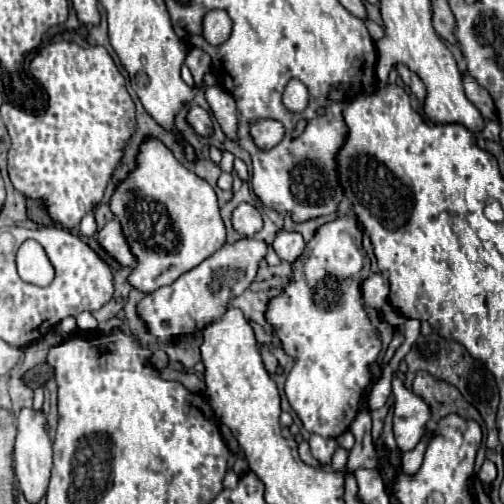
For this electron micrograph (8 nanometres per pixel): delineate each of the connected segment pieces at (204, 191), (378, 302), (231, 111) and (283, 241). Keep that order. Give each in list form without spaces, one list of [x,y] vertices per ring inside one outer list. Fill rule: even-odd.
[[[150,139],[140,147],[138,169],[128,181],[116,187],[110,207],[122,223],[130,249],[138,259],[128,281],[144,293],[170,285],[182,273],[208,259],[226,241],[226,229],[220,219],[214,189],[180,165],[156,139]]]
[[[380,273],[370,275],[362,283],[362,293],[364,293],[364,303],[368,307],[382,307],[390,295],[390,281],[386,277],[382,277]]]
[[[202,87],[204,97],[216,115],[222,131],[238,143],[238,111],[234,97],[228,91],[222,91],[222,87]]]
[[[280,229],[272,241],[272,247],[274,251],[278,253],[280,259],[284,261],[294,261],[300,257],[300,253],[304,251],[304,239],[298,231],[284,231]]]

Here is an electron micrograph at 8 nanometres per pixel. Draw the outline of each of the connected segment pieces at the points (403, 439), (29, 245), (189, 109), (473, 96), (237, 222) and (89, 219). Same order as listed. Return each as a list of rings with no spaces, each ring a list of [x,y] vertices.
[[[394,374],[392,379],[394,402],[394,435],[400,451],[412,451],[426,435],[428,421],[432,419],[430,405],[414,391],[406,389]]]
[[[28,239],[16,251],[16,267],[20,279],[34,285],[48,285],[54,279],[54,267],[50,265],[40,243]]]
[[[186,105],[186,123],[194,129],[194,133],[198,133],[200,137],[212,137],[214,127],[212,127],[212,117],[206,109],[202,109],[200,105]]]
[[[464,75],[464,89],[466,89],[466,97],[478,107],[478,111],[482,113],[482,117],[484,117],[486,121],[498,121],[494,103],[492,103],[492,99],[490,99],[490,93],[488,93],[484,87],[476,85],[468,75]]]
[[[240,203],[232,213],[232,225],[242,237],[254,237],[262,229],[262,215],[250,203]]]
[[[88,213],[88,215],[82,219],[82,223],[80,223],[80,233],[82,233],[82,235],[86,235],[86,237],[94,237],[94,235],[96,235],[96,231],[98,231],[96,219],[94,219],[94,215],[92,215],[92,213]]]

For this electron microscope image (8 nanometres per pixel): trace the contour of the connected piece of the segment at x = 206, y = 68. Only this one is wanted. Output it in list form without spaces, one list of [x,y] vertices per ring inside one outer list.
[[[190,49],[190,53],[186,55],[186,65],[190,67],[196,85],[202,85],[204,75],[210,73],[210,67],[212,67],[212,63],[210,63],[210,55],[204,53],[202,49]]]

